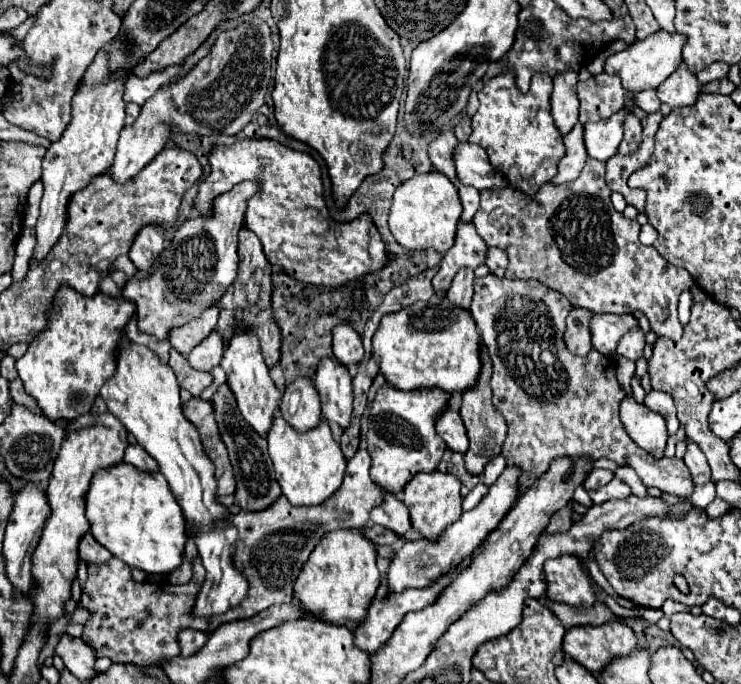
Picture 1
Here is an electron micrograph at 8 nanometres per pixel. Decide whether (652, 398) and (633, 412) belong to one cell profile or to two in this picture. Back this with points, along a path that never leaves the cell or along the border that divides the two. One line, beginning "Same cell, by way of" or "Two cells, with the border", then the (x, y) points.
Two cells, with the border (644, 403), (649, 409), (663, 416), (670, 436)

